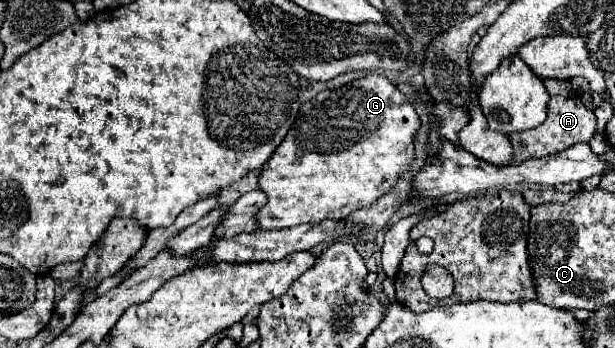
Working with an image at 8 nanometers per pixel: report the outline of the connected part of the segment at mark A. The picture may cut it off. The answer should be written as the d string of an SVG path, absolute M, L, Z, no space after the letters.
M560 95L552 97L548 103L548 119L540 127L510 135L510 143L514 143L514 163L518 165L518 163L524 163L526 159L540 159L546 155L554 155L580 141L588 143L594 131L596 131L596 117L592 111L588 111L582 105L578 95L574 95L572 99L564 99Z

